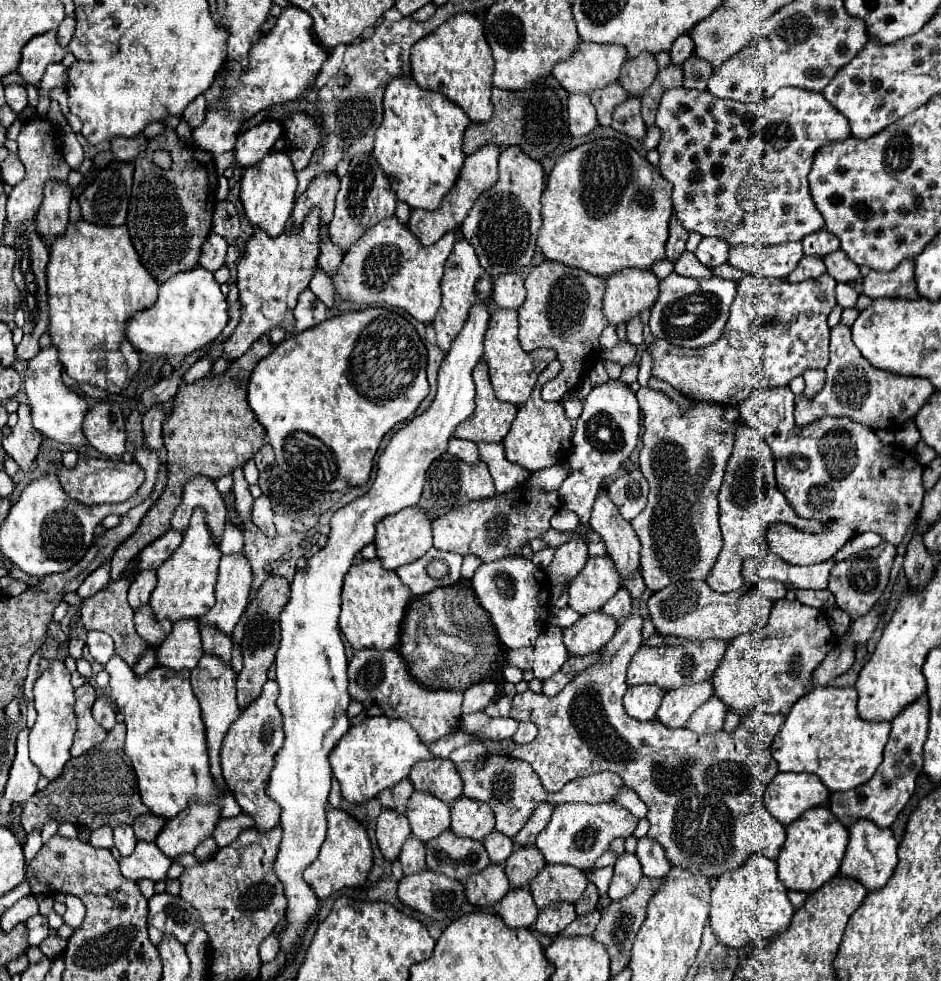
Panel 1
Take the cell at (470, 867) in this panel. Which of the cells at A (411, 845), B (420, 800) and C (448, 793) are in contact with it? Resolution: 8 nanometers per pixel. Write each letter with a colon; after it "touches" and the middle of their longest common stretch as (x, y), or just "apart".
A: touches (425, 856)
B: touches (437, 836)
C: apart

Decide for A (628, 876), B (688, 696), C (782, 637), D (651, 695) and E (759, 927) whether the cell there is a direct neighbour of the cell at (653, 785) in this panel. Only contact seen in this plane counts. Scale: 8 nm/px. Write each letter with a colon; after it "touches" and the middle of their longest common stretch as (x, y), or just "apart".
A: apart
B: touches (667, 726)
C: touches (763, 714)
D: touches (630, 715)
E: touches (743, 864)

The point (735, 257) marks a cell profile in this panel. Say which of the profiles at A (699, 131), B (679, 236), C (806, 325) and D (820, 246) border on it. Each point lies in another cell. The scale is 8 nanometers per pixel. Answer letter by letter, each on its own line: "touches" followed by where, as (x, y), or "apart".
A: touches (765, 246)
B: apart
C: touches (765, 276)
D: touches (802, 248)

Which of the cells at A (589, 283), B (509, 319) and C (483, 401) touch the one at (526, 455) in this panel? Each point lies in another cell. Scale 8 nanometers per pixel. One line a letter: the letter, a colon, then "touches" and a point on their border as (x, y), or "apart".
A: touches (549, 380)
B: touches (536, 381)
C: touches (510, 425)

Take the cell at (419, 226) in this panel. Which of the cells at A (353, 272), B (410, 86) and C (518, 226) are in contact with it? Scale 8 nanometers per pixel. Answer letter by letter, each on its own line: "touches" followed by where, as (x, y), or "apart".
A: touches (432, 243)
B: touches (445, 194)
C: touches (483, 192)

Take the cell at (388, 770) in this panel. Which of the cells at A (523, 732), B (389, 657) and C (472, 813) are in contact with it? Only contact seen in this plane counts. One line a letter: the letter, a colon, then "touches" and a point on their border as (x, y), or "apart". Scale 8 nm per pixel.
A: apart
B: touches (409, 725)
C: apart

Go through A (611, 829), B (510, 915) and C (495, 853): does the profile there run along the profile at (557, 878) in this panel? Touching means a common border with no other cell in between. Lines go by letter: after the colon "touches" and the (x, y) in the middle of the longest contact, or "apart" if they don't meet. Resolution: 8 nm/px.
A: touches (569, 865)
B: touches (533, 899)
C: apart

